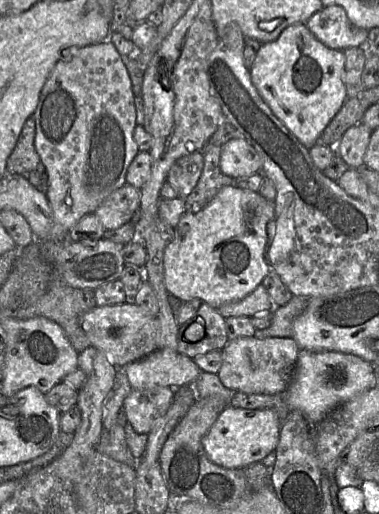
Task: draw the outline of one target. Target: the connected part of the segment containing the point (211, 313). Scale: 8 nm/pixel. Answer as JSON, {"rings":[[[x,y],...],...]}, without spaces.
{"rings":[[[202,302],[196,314],[205,327],[203,338],[197,342],[189,342],[185,337],[185,332],[178,332],[177,339],[177,351],[191,359],[210,351],[222,350],[229,340],[225,318],[215,308]]]}

